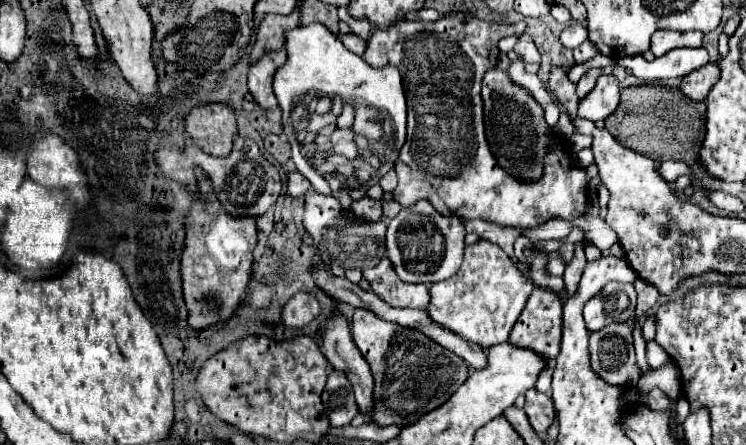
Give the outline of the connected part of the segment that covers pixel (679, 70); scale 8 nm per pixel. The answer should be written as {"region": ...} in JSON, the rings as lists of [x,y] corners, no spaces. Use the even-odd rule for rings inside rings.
{"region":[[[679,48],[655,58],[653,62],[647,62],[643,56],[625,56],[617,64],[631,70],[631,74],[643,82],[655,82],[665,78],[683,78],[707,62],[709,54],[705,48]]]}

